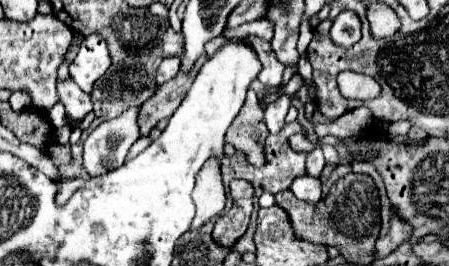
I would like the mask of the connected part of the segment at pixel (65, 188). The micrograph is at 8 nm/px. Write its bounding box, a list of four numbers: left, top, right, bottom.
[56,179,85,206]

